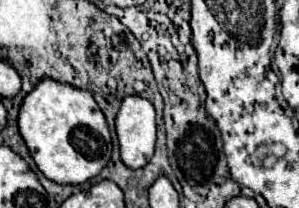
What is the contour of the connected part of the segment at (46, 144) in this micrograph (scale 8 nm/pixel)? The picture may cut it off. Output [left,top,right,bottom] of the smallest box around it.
[18,77,112,185]

